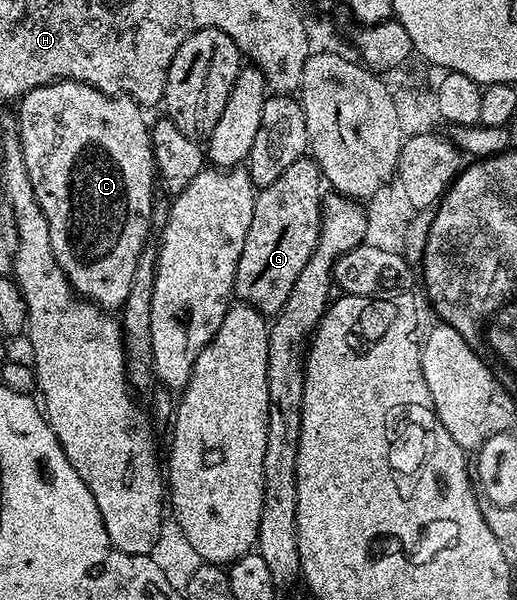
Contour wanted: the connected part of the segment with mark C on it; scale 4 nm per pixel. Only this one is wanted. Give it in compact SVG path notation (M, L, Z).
M63 78L60 82L51 82L42 88L34 88L19 99L18 106L20 106L18 121L22 156L26 160L26 172L34 188L34 196L46 216L46 224L50 232L50 248L64 275L68 277L68 282L80 297L95 302L97 306L109 312L119 311L124 305L126 296L130 296L130 283L134 280L134 268L138 268L140 253L150 242L148 229L152 226L152 185L157 185L158 175L156 161L152 159L152 132L149 119L144 119L145 111L133 98L104 94L90 84L75 82L69 78Z

